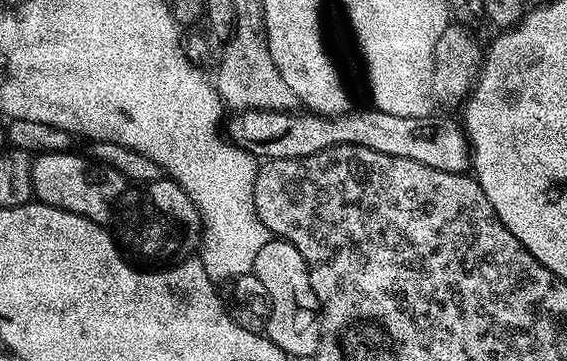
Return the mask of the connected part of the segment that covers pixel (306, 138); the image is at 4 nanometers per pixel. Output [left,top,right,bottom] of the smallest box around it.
[224,108,472,174]

